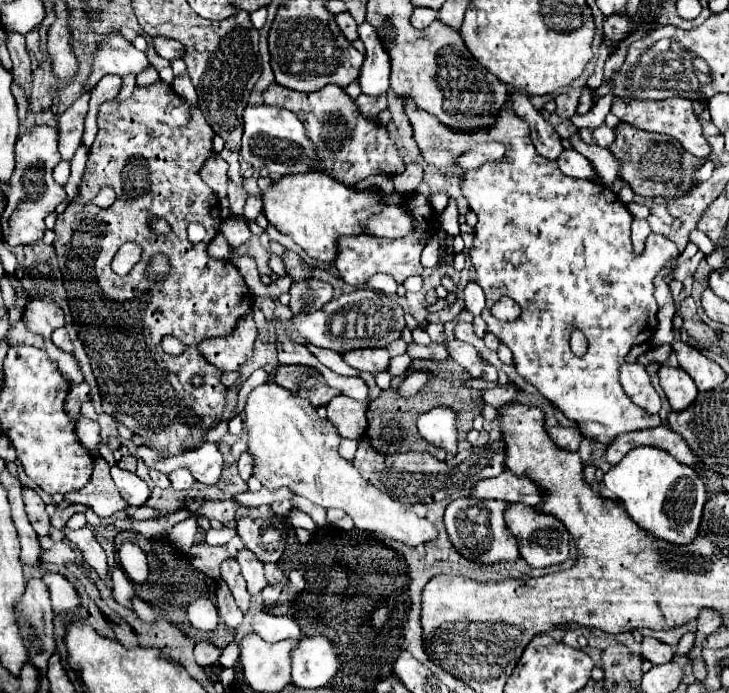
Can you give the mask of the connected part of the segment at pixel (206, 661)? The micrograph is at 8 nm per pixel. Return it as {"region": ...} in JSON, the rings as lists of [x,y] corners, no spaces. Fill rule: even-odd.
{"region":[[[198,642],[194,646],[194,656],[196,656],[196,662],[200,666],[212,666],[212,664],[216,664],[218,658],[220,658],[220,654],[222,654],[222,650],[218,646],[210,644],[210,642]]]}

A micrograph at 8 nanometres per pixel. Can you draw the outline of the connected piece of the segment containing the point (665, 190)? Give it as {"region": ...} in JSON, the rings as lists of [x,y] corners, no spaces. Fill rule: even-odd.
{"region":[[[620,122],[616,128],[616,140],[608,146],[612,156],[620,162],[620,178],[630,184],[630,188],[642,196],[642,198],[654,198],[654,196],[684,196],[684,190],[692,184],[694,172],[702,166],[702,160],[682,152],[682,146],[678,146],[678,140],[666,136],[666,134],[650,134],[642,132],[626,122]]]}

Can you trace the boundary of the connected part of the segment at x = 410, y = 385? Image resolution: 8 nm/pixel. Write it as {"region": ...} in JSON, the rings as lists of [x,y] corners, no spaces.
{"region":[[[409,372],[402,384],[400,384],[400,394],[410,398],[410,396],[414,396],[422,388],[422,384],[427,384],[430,380],[431,376],[427,372]]]}

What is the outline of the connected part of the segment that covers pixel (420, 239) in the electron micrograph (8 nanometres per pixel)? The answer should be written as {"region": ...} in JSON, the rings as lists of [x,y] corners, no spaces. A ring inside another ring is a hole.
{"region":[[[432,206],[428,210],[428,214],[430,214],[430,226],[416,226],[410,234],[406,234],[402,238],[385,238],[381,241],[379,238],[364,233],[342,236],[338,240],[338,260],[334,260],[334,266],[340,270],[344,282],[352,284],[352,286],[362,286],[370,276],[374,276],[378,272],[390,274],[398,284],[402,284],[410,276],[420,276],[424,270],[420,264],[420,254],[422,254],[424,246],[428,244],[428,240],[438,232],[438,222],[432,216]]]}

